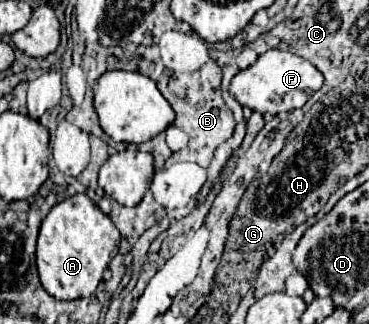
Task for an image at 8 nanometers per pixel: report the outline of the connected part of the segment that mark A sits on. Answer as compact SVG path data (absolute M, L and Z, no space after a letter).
M75 194L51 208L37 240L37 270L43 288L57 300L91 296L119 250L119 230L87 194Z

